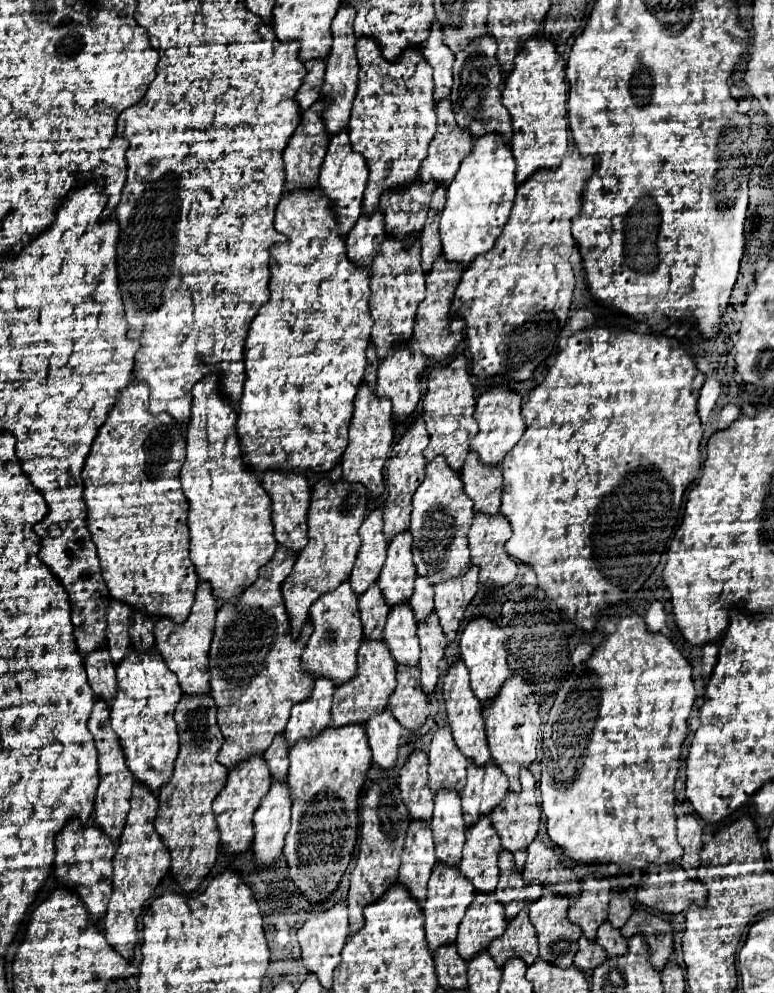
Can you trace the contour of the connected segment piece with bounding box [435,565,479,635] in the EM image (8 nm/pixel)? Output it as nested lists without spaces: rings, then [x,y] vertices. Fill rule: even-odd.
[[[469,565],[463,575],[451,577],[435,585],[435,609],[441,627],[445,629],[445,635],[453,635],[459,629],[461,619],[465,615],[465,607],[477,591],[477,579],[477,565]]]

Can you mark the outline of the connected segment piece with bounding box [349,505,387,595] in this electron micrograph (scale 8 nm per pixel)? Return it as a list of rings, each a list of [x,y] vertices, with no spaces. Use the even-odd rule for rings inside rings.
[[[383,505],[375,507],[361,523],[359,529],[361,537],[361,549],[357,553],[355,567],[351,571],[351,587],[355,593],[365,593],[365,589],[377,581],[379,571],[385,561],[387,541],[383,535]]]

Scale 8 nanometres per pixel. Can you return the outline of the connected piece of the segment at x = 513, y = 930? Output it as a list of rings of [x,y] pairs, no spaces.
[[[527,909],[519,911],[519,915],[507,923],[505,933],[491,941],[489,953],[499,967],[503,967],[511,957],[521,957],[527,965],[537,959],[537,933],[533,933],[533,925],[527,915]]]

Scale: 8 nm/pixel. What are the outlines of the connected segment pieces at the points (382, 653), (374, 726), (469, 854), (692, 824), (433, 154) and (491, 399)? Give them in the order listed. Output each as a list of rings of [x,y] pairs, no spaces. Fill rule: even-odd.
[[[363,639],[357,653],[355,677],[349,679],[345,685],[335,687],[331,723],[335,727],[347,725],[347,723],[365,723],[375,711],[381,711],[387,707],[387,699],[395,687],[397,687],[395,661],[393,661],[393,655],[389,653],[389,647],[385,647],[385,639]]]
[[[387,707],[385,711],[375,713],[373,719],[365,723],[365,731],[369,737],[369,747],[373,751],[373,761],[383,769],[393,767],[397,763],[397,749],[403,729],[399,721],[395,721],[391,709]]]
[[[481,817],[473,829],[467,829],[467,841],[461,859],[461,873],[469,877],[475,891],[495,891],[499,879],[497,855],[501,851],[501,841],[493,829],[489,817]]]
[[[681,815],[677,819],[677,835],[679,835],[679,843],[681,843],[683,851],[685,851],[681,861],[679,861],[679,865],[683,869],[699,867],[701,865],[699,849],[703,845],[703,841],[701,841],[703,827],[701,827],[699,819],[695,815]]]
[[[441,121],[429,145],[429,153],[421,163],[421,181],[437,181],[449,185],[459,169],[461,159],[471,151],[473,137],[465,133],[455,121]]]
[[[503,385],[487,387],[475,405],[475,421],[479,425],[479,433],[471,439],[471,449],[479,453],[479,459],[487,465],[497,465],[503,457],[515,447],[525,431],[525,421],[521,415],[521,397],[517,391],[507,389]]]

